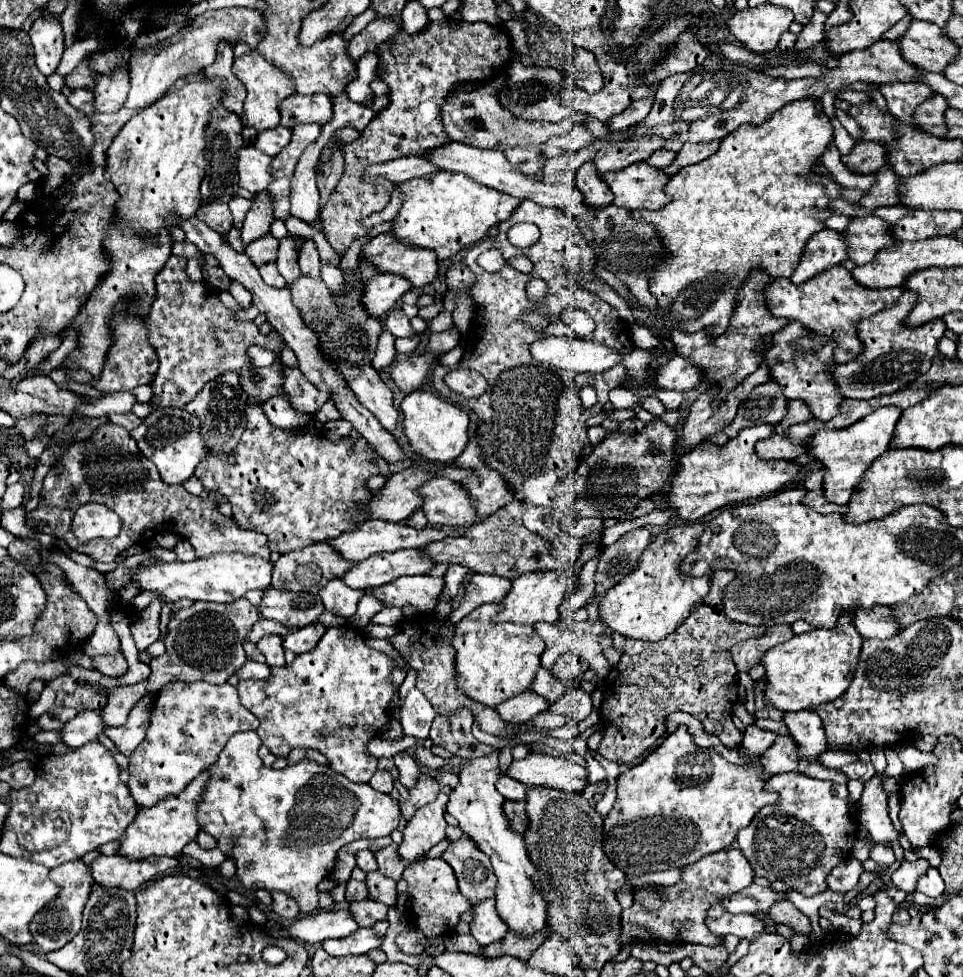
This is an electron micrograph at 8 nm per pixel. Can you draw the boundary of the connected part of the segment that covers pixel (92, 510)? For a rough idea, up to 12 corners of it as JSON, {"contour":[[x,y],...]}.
{"contour":[[104,505],[76,511],[72,531],[80,541],[116,537],[120,517]]}

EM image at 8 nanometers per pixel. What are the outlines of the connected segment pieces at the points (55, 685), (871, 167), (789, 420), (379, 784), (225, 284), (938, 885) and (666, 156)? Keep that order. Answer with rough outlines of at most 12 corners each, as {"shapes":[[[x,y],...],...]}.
{"shapes":[[[70,675],[48,681],[52,691],[72,693],[76,681]],[[860,141],[842,163],[860,175],[886,165],[884,145]],[[802,401],[788,403],[788,415],[776,433],[786,437],[790,425],[810,421],[812,413]],[[376,771],[370,787],[380,793],[394,789],[388,771]],[[203,264],[205,282],[228,291],[231,279],[219,266]],[[936,867],[916,881],[916,891],[928,897],[942,895],[944,881]],[[654,151],[654,155],[648,157],[652,167],[670,165],[676,153],[664,151]]]}

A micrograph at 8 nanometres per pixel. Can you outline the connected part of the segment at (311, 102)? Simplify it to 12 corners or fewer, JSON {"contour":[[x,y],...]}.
{"contour":[[328,95],[280,101],[280,125],[324,125],[332,119]]}

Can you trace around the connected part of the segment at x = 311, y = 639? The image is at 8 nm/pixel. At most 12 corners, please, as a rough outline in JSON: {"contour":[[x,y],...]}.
{"contour":[[306,625],[284,635],[284,647],[296,655],[316,647],[326,627]]}

